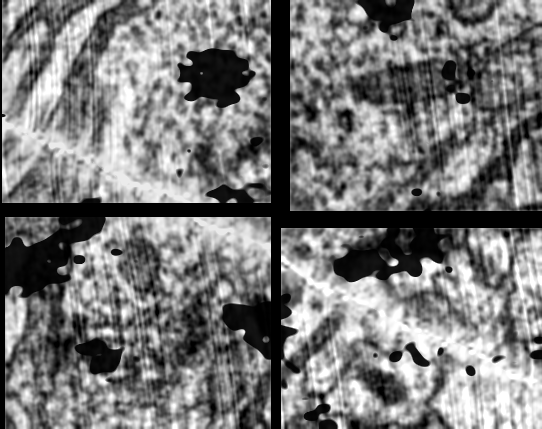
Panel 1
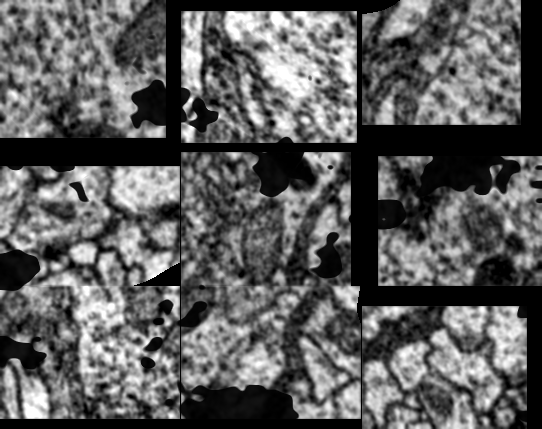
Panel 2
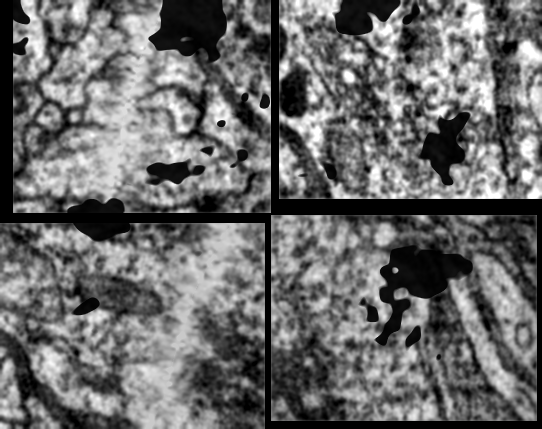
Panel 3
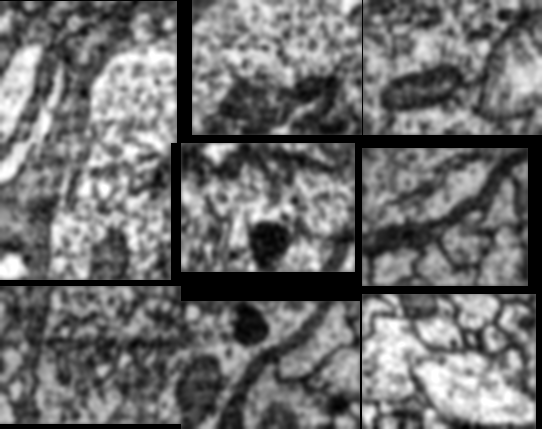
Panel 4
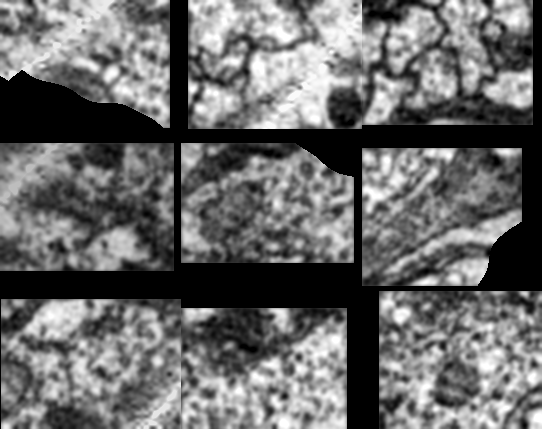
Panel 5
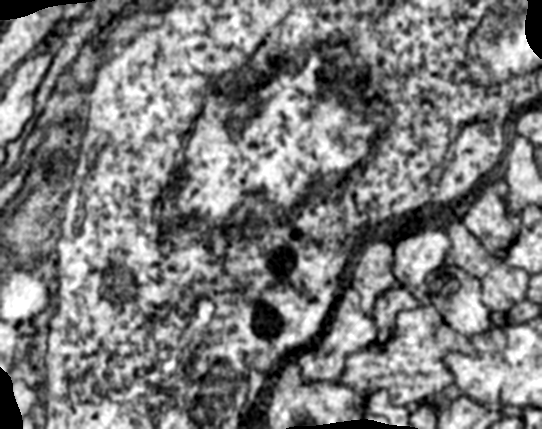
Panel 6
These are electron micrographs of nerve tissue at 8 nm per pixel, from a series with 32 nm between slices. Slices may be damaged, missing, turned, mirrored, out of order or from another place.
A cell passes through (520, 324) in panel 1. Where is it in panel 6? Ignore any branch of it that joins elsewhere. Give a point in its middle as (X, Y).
(538, 248)

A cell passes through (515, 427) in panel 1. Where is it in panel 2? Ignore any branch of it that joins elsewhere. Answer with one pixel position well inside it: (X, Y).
(154, 178)

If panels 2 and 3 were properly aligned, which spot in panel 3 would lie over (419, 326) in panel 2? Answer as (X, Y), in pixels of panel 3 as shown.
(87, 428)

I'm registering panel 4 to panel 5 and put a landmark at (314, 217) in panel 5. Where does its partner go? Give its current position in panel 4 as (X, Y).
(125, 413)

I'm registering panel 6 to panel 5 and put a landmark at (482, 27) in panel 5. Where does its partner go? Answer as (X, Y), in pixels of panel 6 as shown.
(479, 288)

